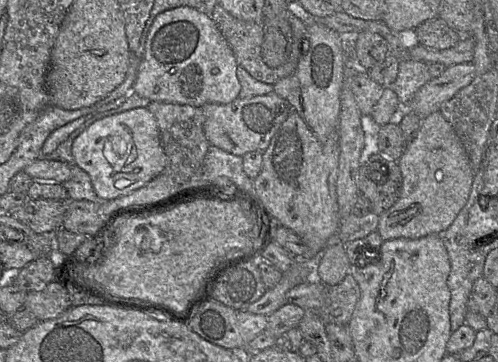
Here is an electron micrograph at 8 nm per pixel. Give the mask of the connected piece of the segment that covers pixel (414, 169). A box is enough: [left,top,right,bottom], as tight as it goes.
[377,111,475,241]

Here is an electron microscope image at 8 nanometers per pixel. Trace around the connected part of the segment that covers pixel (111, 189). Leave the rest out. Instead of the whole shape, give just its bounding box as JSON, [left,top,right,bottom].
[72,107,167,200]

